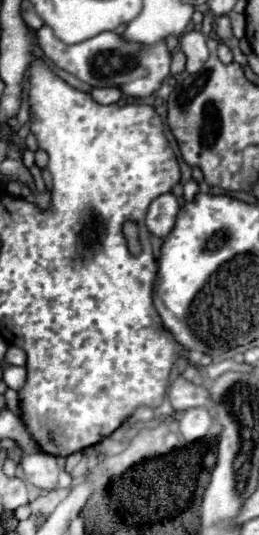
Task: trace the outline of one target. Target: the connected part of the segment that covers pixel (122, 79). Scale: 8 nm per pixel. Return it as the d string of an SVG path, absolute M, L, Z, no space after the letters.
M48 25L40 27L36 35L42 53L56 67L76 75L80 81L92 87L118 87L126 97L142 99L152 95L170 73L170 53L164 41L160 41L160 45L154 45L152 49L144 49L144 45L128 45L126 41L120 41L120 35L114 31L104 31L82 43L66 45L54 35Z

